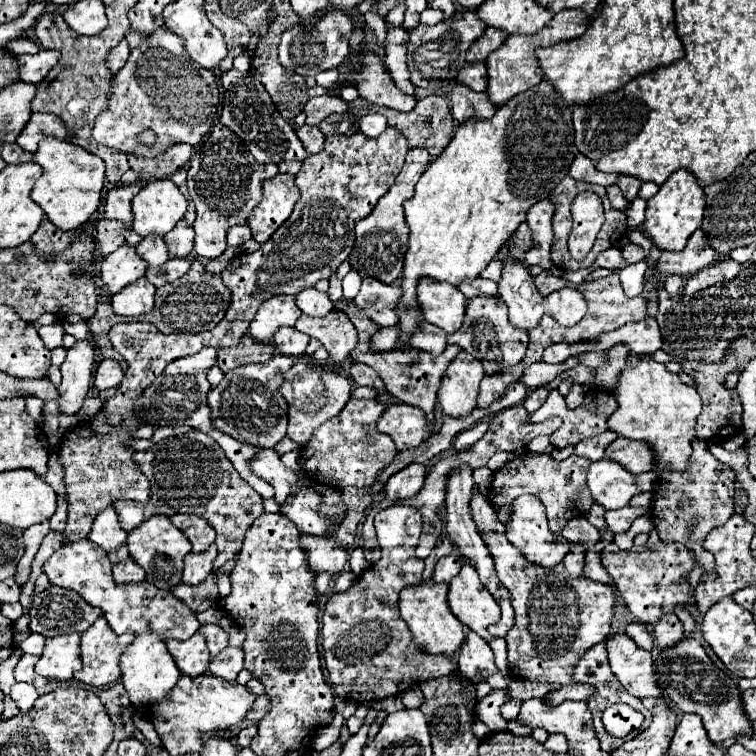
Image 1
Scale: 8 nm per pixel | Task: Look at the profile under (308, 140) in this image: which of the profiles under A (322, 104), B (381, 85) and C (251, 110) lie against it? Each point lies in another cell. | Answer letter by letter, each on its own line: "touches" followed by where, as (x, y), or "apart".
A: touches (312, 124)
B: apart
C: touches (301, 143)

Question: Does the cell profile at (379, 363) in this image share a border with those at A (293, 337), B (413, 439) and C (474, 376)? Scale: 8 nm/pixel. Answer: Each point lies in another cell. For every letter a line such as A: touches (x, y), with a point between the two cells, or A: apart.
A: apart
B: touches (418, 408)
C: touches (444, 375)

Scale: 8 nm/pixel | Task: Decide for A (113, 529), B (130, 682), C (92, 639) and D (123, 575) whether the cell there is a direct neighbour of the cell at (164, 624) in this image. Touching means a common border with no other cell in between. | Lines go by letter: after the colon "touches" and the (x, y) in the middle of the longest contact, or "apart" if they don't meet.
A: touches (97, 545)
B: touches (152, 632)
C: touches (112, 628)
D: touches (122, 583)

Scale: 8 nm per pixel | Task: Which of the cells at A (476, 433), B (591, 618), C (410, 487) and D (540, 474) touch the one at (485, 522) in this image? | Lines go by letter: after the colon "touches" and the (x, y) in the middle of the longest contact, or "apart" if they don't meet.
A: apart
B: touches (493, 532)
C: apart
D: touches (494, 508)

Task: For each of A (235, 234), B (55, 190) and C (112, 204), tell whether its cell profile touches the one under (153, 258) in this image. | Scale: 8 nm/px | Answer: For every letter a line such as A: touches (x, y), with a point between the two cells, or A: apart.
A: apart
B: apart
C: apart

